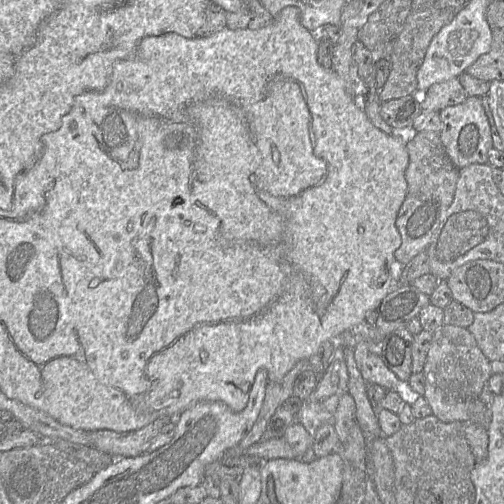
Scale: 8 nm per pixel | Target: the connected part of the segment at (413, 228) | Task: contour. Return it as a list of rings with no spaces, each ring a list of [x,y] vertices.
[[[418,132],[407,142],[406,149],[409,154],[409,164],[405,171],[407,195],[396,219],[401,245],[394,253],[396,261],[402,265],[406,265],[429,247],[440,222],[453,202],[460,171],[447,155],[440,133]]]

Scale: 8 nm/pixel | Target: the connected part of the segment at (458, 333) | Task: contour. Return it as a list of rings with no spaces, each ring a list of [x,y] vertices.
[[[443,324],[433,334],[422,373],[425,377],[424,397],[432,414],[443,422],[469,421],[469,404],[479,398],[493,374],[491,361],[478,347],[467,328]]]

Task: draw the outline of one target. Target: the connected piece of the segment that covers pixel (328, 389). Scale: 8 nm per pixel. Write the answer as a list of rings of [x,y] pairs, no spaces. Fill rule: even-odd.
[[[342,348],[334,351],[330,365],[316,389],[296,410],[295,420],[314,436],[323,423],[332,422],[340,397],[348,392],[349,375]]]

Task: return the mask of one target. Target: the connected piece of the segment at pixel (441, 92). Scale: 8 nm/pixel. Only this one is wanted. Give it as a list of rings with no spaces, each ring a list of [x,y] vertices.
[[[458,78],[431,85],[421,102],[422,111],[441,111],[463,103],[468,95]]]

